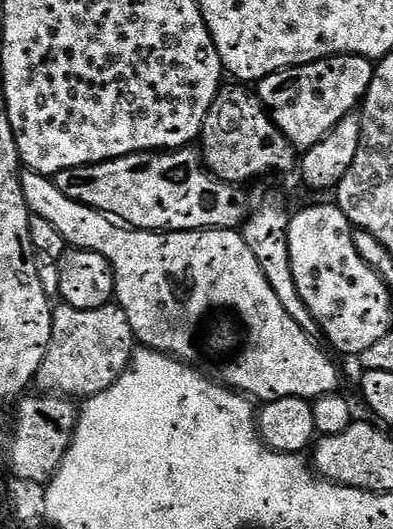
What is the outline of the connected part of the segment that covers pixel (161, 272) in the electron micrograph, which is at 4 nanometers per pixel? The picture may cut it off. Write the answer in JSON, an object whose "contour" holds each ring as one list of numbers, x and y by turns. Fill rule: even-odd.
{"contour":[[24,170,21,177,21,190,25,193,25,201,29,205,31,214,45,217,45,221,49,221,49,225,53,225,53,229,57,229,57,233,61,233,61,237,65,237,68,248,76,247,93,253,101,253,101,257,105,257,105,261,109,261,115,274,115,299,118,306,123,308,125,317,129,317,129,325,133,329,136,340,144,348,161,351,165,355,179,359,182,363,197,365,198,370,214,379,216,383,222,383,224,387,230,387,231,390,240,392,255,401,270,401,281,397,301,397,314,401,322,395,333,395,340,390,339,371,335,368,334,361,315,344,316,340,312,336,303,332,301,325,297,325,297,321,293,321,293,317,289,317,289,313,285,313,281,301,277,301,277,293,273,293,269,281,265,281,265,273,261,273,261,265,257,265,257,257,253,257,253,253,249,253,249,245,245,245,242,234,238,230,169,231,166,233,136,231,134,227,120,225,111,216,102,215,100,211,89,205,81,205,77,201,65,197,65,193,61,193,61,189,57,189,54,178,36,171]]}

